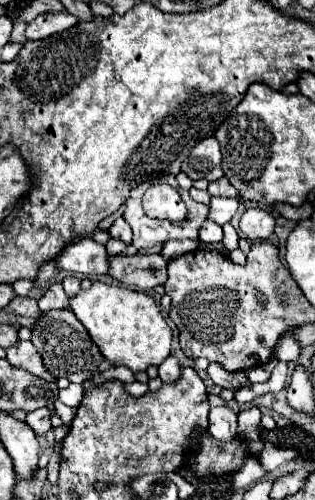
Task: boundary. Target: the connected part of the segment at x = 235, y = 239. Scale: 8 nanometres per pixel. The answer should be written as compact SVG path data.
M227 222L225 226L223 226L223 232L225 232L225 240L221 242L227 250L235 250L237 248L237 244L239 244L239 234L237 234L237 230Z

